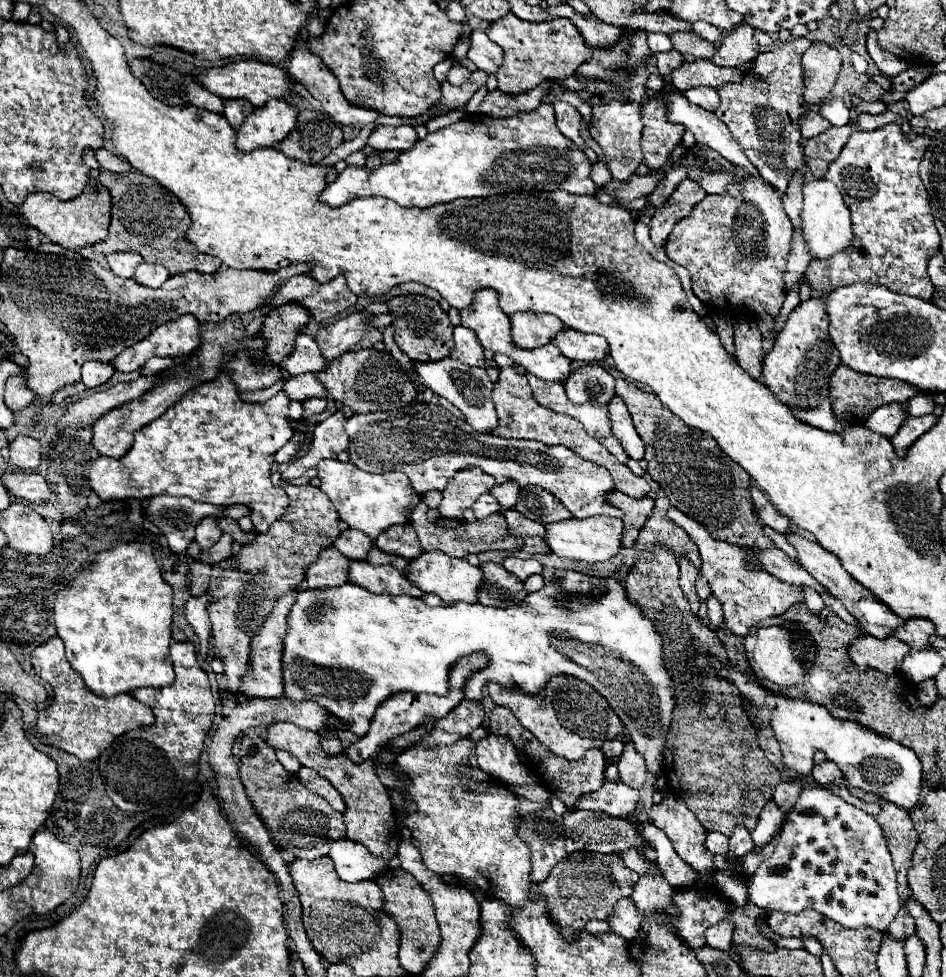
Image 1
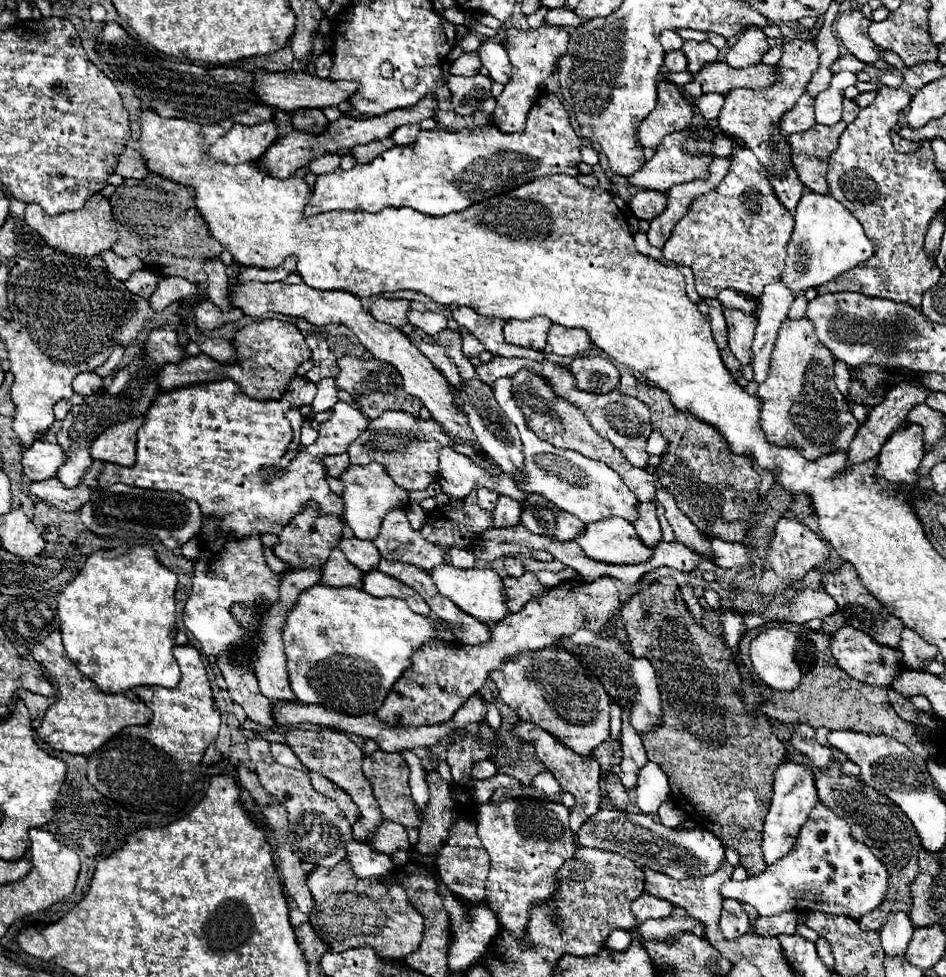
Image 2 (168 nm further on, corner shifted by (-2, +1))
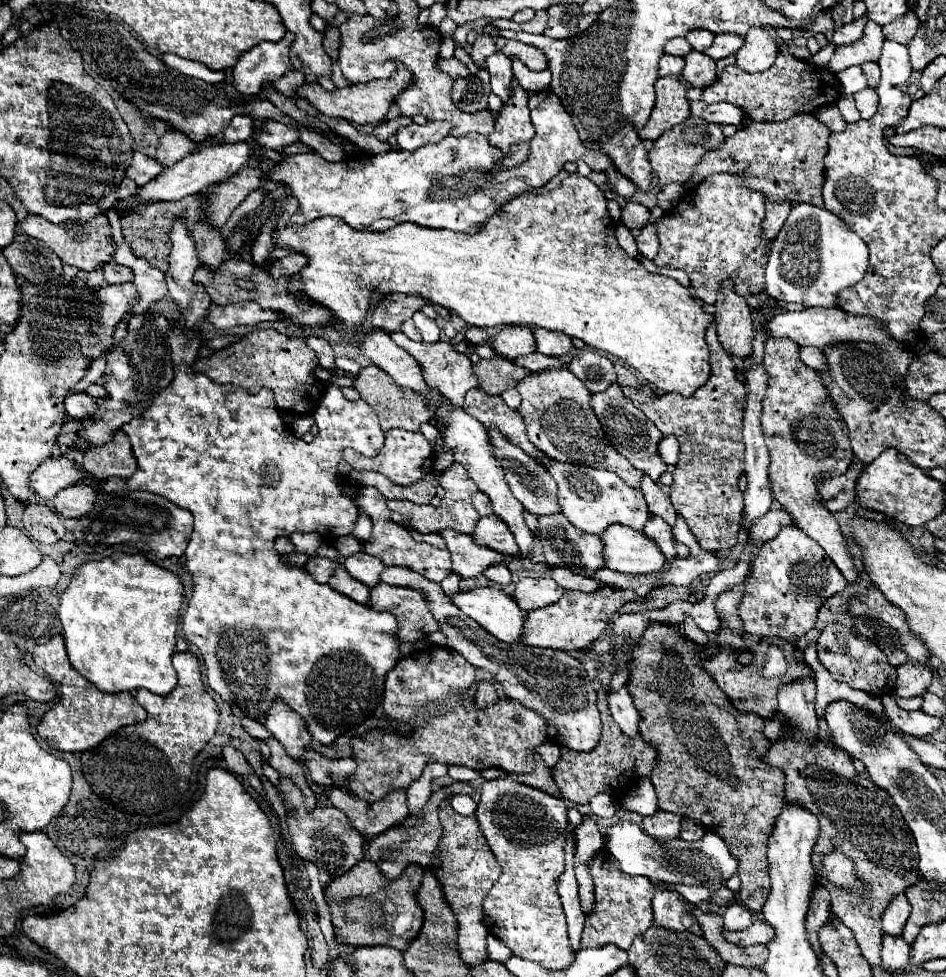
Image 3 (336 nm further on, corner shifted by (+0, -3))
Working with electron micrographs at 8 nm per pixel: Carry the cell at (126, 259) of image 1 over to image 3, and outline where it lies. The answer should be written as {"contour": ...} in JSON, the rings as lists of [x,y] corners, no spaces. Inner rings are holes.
{"contour":[[[108,261],[106,265],[102,265],[102,271],[108,283],[126,283],[126,281],[132,281],[134,277],[134,271],[130,267],[118,265],[116,261]]]}

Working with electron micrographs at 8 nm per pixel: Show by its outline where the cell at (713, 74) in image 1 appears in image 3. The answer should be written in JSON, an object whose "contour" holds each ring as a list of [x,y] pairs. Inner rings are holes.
{"contour":[[[780,53],[774,65],[762,73],[746,73],[736,65],[724,67],[716,83],[702,89],[704,103],[734,103],[748,111],[752,121],[766,123],[766,121],[786,121],[798,113],[812,113],[820,107],[834,105],[840,97],[840,83],[834,73],[828,69],[810,69],[800,59],[790,53]]]}

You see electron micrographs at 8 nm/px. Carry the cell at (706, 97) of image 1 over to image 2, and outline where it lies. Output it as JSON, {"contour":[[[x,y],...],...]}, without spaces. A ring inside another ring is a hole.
{"contour":[[[702,95],[702,97],[696,101],[698,111],[700,111],[702,117],[708,119],[708,121],[712,121],[712,119],[718,117],[722,105],[724,105],[724,95]]]}

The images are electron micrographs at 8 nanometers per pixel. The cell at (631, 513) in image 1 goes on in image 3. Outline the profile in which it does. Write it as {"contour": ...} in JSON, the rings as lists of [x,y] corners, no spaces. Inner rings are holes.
{"contour":[[[650,515],[648,523],[646,523],[646,527],[642,531],[644,531],[644,535],[648,535],[658,545],[658,549],[666,555],[666,559],[676,557],[672,527],[668,523],[664,523],[662,519],[658,519],[658,515]]]}

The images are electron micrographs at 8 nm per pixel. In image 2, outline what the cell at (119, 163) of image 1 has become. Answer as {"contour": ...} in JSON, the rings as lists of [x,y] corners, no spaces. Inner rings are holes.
{"contour":[[[126,147],[124,153],[120,155],[120,163],[116,167],[116,173],[122,177],[132,177],[132,179],[144,179],[150,171],[146,167],[146,159],[140,155],[140,151]]]}

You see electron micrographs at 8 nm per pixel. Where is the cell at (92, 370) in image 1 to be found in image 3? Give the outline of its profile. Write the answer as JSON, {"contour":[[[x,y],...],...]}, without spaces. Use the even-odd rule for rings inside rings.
{"contour":[[[86,391],[80,393],[70,393],[66,397],[66,411],[72,419],[84,419],[88,415],[94,415],[96,411],[96,399],[88,395]]]}

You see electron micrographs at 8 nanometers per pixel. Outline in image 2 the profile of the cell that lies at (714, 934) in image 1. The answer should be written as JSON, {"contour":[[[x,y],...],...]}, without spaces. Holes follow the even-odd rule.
{"contour":[[[726,899],[722,907],[722,917],[720,917],[720,929],[726,939],[736,939],[744,933],[750,931],[750,919],[742,907],[742,903],[734,899]]]}

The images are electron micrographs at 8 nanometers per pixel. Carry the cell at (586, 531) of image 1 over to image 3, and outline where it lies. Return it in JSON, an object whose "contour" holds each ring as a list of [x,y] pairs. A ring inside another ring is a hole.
{"contour":[[[610,525],[600,539],[604,541],[606,567],[620,573],[656,573],[664,567],[666,557],[642,531],[626,525]]]}

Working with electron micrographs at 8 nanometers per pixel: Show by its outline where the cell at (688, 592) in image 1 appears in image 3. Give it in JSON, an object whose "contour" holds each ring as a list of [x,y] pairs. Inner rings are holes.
{"contour":[[[684,617],[682,631],[684,631],[684,635],[686,635],[690,641],[694,641],[694,643],[698,643],[698,645],[706,645],[706,643],[708,643],[706,631],[702,631],[702,629],[694,623],[694,619],[690,619],[690,617]]]}

